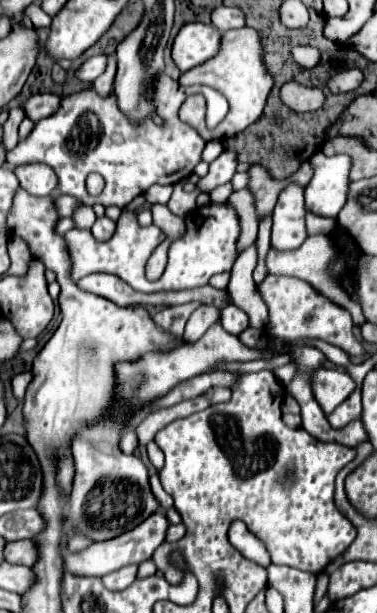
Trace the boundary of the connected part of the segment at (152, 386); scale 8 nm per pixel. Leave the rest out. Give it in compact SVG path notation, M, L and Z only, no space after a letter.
M217 322L199 342L187 344L175 352L147 352L135 362L117 362L115 364L115 388L111 408L95 422L85 424L77 430L71 452L75 458L75 492L71 492L71 520L79 532L87 532L93 540L109 540L121 532L133 530L151 514L161 510L161 504L151 492L147 466L137 456L127 456L119 448L123 430L129 426L131 416L137 410L149 408L159 398L167 396L177 384L207 372L215 360L271 360L279 356L277 350L265 348L247 348L237 336L223 332Z

